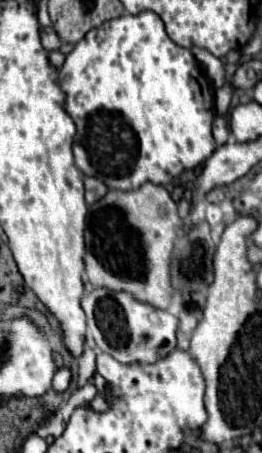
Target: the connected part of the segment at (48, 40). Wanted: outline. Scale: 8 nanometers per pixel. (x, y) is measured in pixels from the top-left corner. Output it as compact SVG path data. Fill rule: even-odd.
M41 27L39 29L39 35L41 35L41 45L47 51L53 51L53 49L59 49L61 47L61 39L55 35L53 27Z

